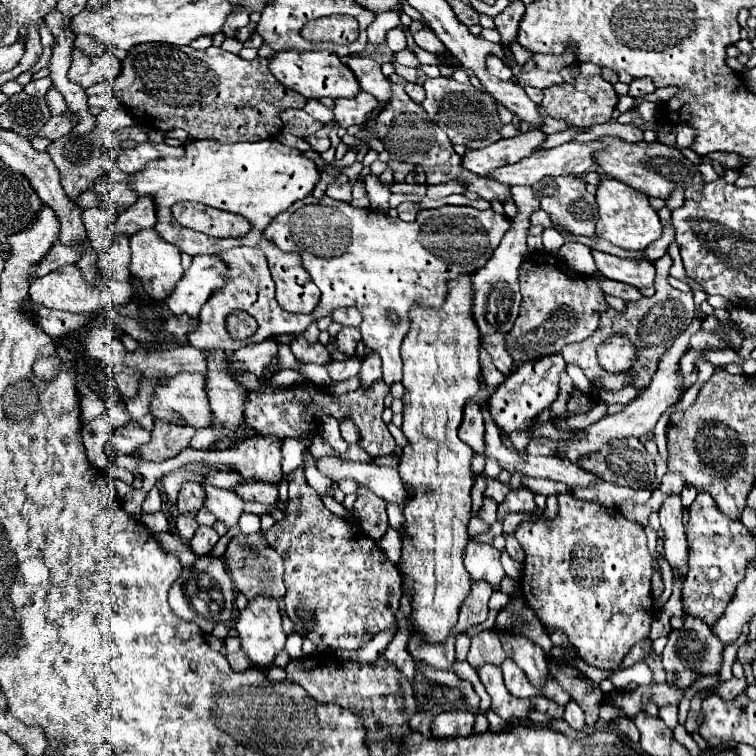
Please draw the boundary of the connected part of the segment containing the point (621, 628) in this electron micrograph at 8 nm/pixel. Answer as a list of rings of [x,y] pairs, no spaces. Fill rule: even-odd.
[[[559,494],[557,496],[559,500],[559,514],[555,520],[549,520],[545,516],[541,516],[537,522],[523,522],[515,536],[519,540],[519,544],[523,546],[525,550],[525,562],[523,562],[523,582],[521,582],[521,590],[523,590],[523,596],[527,600],[527,604],[535,610],[535,614],[539,616],[539,620],[543,622],[545,630],[551,634],[555,630],[561,630],[567,634],[569,642],[575,646],[577,654],[589,664],[589,666],[597,666],[597,668],[605,668],[605,670],[615,670],[619,668],[621,660],[625,658],[625,654],[641,640],[645,640],[649,636],[649,628],[651,628],[651,622],[654,618],[654,600],[651,594],[651,552],[647,548],[647,536],[643,532],[643,526],[637,524],[637,522],[631,522],[627,520],[625,516],[621,516],[617,510],[609,510],[609,508],[603,508],[595,502],[587,502],[587,500],[577,500],[573,494]]]

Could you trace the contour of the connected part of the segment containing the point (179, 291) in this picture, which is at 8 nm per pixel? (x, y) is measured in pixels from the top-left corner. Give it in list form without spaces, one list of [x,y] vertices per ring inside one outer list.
[[[195,256],[191,268],[183,274],[175,286],[173,296],[169,296],[167,306],[173,316],[187,314],[197,318],[201,306],[209,300],[215,288],[223,286],[221,274],[225,272],[223,262],[217,256]]]

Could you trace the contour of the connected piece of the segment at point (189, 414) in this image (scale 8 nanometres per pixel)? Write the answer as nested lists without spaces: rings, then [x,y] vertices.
[[[179,374],[167,384],[157,384],[149,404],[153,420],[163,420],[177,426],[205,428],[213,414],[205,394],[203,374]]]

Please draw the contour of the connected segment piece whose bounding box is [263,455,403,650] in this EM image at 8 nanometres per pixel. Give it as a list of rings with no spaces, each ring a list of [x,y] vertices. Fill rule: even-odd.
[[[303,455],[302,464],[289,480],[287,518],[275,522],[263,536],[285,562],[285,608],[295,624],[293,632],[323,648],[357,650],[393,624],[403,580],[375,540],[345,518],[331,514],[319,494],[305,484],[305,460]]]

